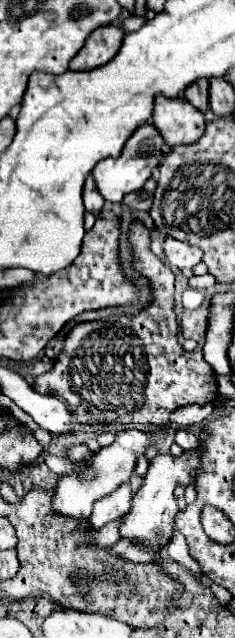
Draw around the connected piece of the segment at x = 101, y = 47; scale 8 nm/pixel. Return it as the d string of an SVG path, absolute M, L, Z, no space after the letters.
M104 25L102 29L96 29L88 37L80 53L70 61L70 69L88 71L108 63L118 53L122 45L122 37L124 37L124 31L116 25Z

